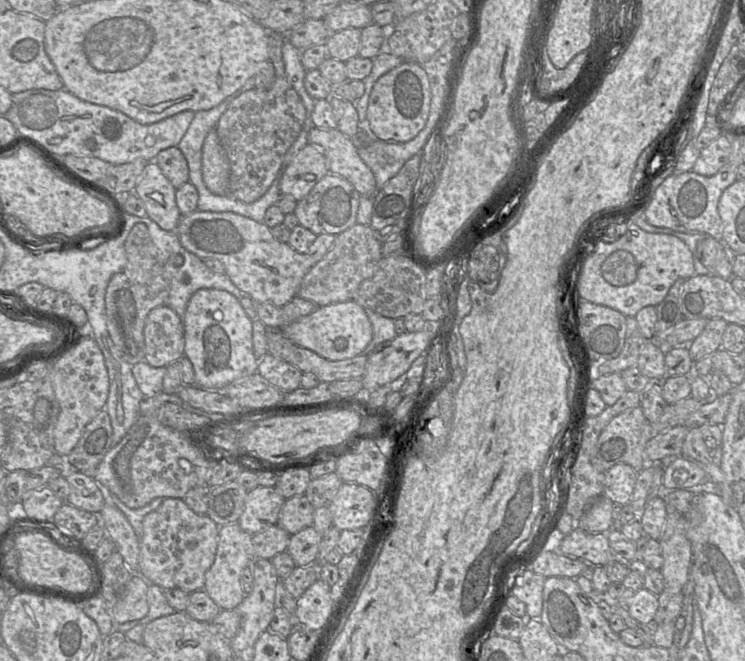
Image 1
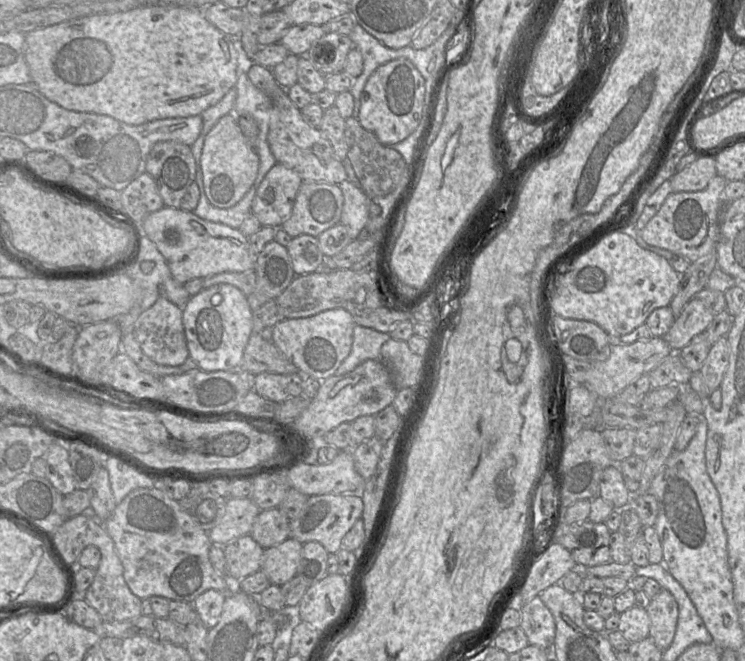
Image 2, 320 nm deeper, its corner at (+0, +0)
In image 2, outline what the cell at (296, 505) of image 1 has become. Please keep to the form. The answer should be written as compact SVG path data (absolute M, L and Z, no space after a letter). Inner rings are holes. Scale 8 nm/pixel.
M279 508L261 510L249 533L264 549L282 543L290 535L290 519Z

